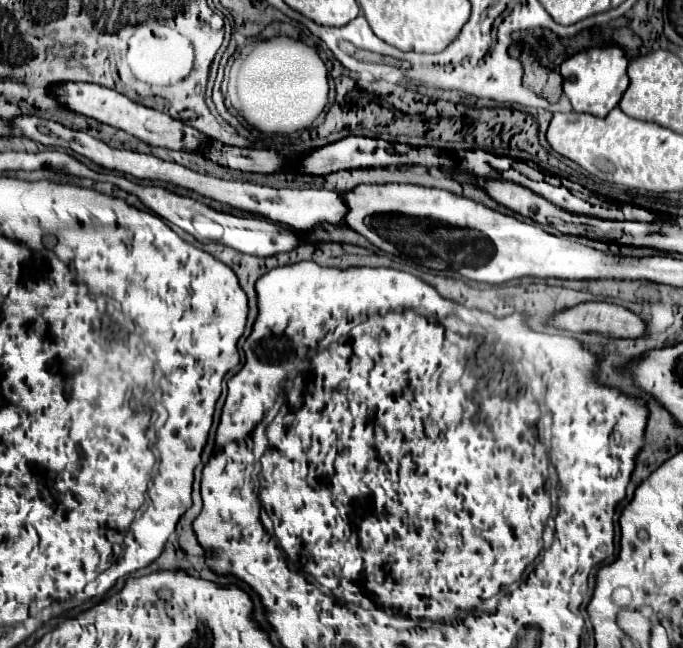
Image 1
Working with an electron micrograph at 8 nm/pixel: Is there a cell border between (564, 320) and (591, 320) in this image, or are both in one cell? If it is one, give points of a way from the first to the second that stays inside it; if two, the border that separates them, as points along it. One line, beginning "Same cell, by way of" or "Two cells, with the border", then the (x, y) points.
Same cell, by way of (589, 321)

